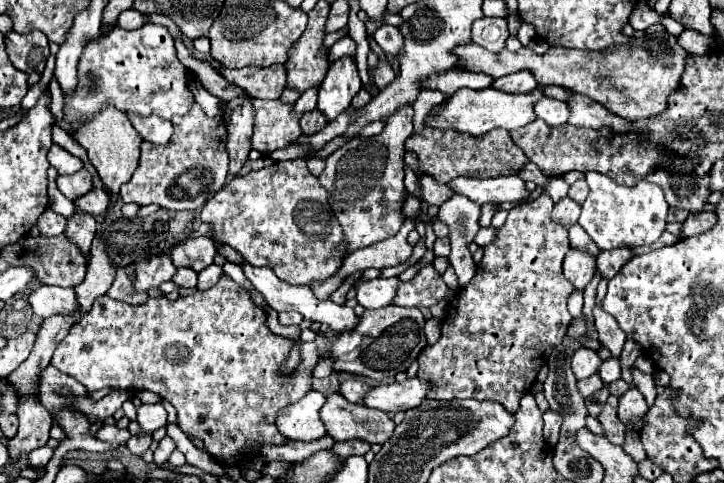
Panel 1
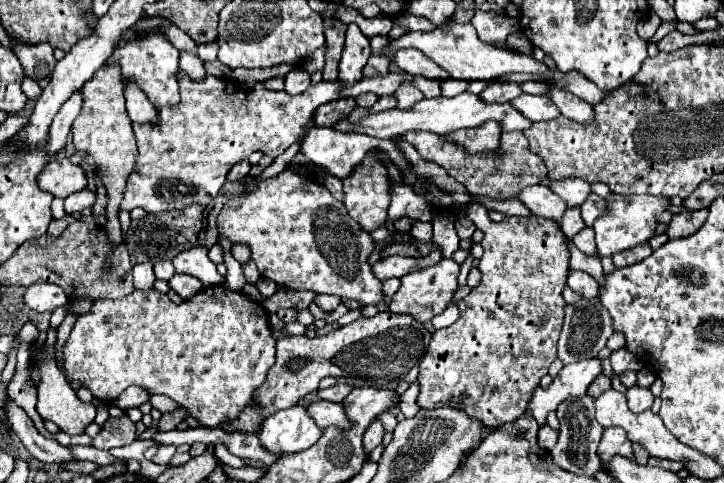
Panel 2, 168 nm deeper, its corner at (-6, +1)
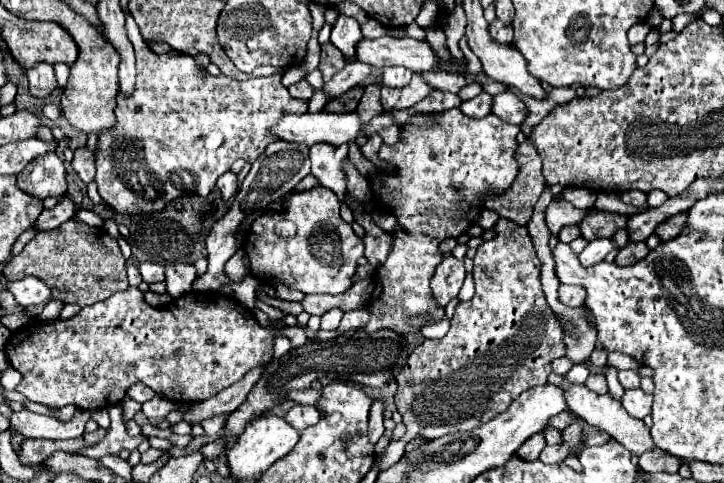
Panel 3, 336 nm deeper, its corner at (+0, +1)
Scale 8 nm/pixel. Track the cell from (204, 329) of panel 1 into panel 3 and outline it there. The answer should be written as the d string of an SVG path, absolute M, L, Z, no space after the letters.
M129 286L127 290L123 292L117 292L113 294L111 298L103 300L103 302L97 302L97 304L91 304L91 306L85 306L81 308L79 314L75 314L73 318L69 320L55 320L51 324L43 324L43 322L35 322L35 324L29 324L25 328L21 328L19 332L15 332L11 336L11 340L7 342L5 346L5 354L9 358L9 364L19 370L23 374L23 382L17 386L17 390L31 402L39 402L39 404L45 404L45 406L51 406L51 408L63 408L67 404L75 404L77 408L83 408L83 410L101 410L101 408L111 408L113 404L119 404L123 398L125 398L125 392L131 384L137 384L137 382L143 382L147 384L149 388L153 388L155 394L163 396L163 398L169 398L177 404L195 404L197 400L207 400L211 396L215 396L217 392L221 392L223 388L227 386L233 386L237 380L241 380L247 372L251 372L253 368L259 368L263 364L267 364L271 358L273 358L273 338L269 336L269 332L259 326L259 322L255 320L253 312L249 312L245 306L241 306L233 296L227 296L223 292L189 292L185 296L179 296L177 300L171 300L167 306L159 306L159 308L153 308L145 302L143 298L143 292L137 288L137 286Z

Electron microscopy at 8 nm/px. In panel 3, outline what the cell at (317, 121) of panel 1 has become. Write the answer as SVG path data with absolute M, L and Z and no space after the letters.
M353 86L349 92L345 92L345 94L337 96L337 98L331 98L325 104L323 110L325 112L337 112L337 114L341 114L341 112L353 112L357 108L361 96L363 96L363 88L361 86Z

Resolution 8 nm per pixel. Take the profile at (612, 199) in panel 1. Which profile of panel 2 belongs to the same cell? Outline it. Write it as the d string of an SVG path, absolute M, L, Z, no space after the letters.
M613 194L607 200L607 214L601 216L595 222L595 234L597 234L597 252L601 258L605 256L613 256L617 252L623 252L627 248L633 248L637 244L647 242L657 226L657 216L661 212L665 212L669 206L667 198L659 198L659 196L621 196L621 194Z

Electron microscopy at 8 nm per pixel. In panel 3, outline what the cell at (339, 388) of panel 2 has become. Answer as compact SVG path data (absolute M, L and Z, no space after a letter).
M315 388L295 390L295 392L289 392L287 398L295 400L297 404L317 404L317 400L321 398L321 390L315 390Z

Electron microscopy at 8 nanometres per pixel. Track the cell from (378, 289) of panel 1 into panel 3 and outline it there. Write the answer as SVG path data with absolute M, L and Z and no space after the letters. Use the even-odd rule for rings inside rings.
M323 186L303 192L291 192L281 200L281 210L267 210L259 218L253 220L249 234L243 244L249 260L251 274L259 278L263 284L283 284L291 290L301 290L303 294L343 294L351 284L357 270L357 260L363 256L363 240L353 232L351 224L341 220L339 216L339 198ZM279 220L291 220L297 226L297 234L293 238L281 238L275 234L275 224Z

